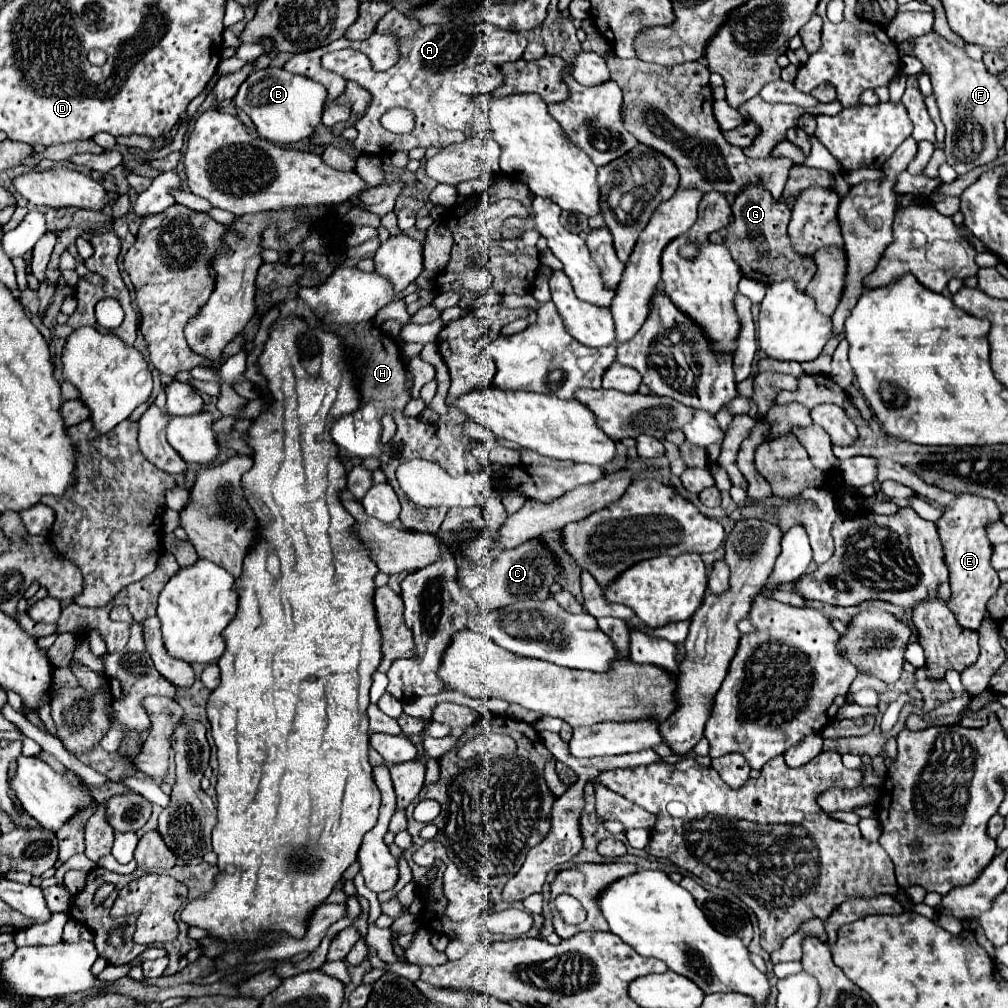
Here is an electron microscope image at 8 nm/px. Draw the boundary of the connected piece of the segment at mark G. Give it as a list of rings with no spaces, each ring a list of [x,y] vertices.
[[[749,185],[747,189],[743,189],[743,193],[735,195],[731,209],[735,221],[729,227],[709,235],[709,239],[719,241],[731,249],[731,255],[743,269],[745,277],[755,279],[763,285],[791,279],[799,289],[805,289],[815,275],[815,261],[813,257],[803,257],[801,253],[795,253],[795,249],[791,249],[791,241],[787,237],[787,225],[791,219],[789,205],[785,201],[775,201],[771,193],[767,193],[767,189],[763,189],[761,185]]]

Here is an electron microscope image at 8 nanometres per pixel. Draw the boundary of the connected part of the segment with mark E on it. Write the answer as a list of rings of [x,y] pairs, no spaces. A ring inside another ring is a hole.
[[[891,459],[879,463],[877,477],[879,477],[879,481],[893,479],[901,485],[907,485],[919,497],[925,497],[927,501],[943,507],[943,515],[937,521],[937,531],[939,531],[939,539],[943,545],[943,553],[945,553],[943,559],[949,569],[949,581],[951,581],[951,599],[947,605],[963,629],[977,631],[977,627],[981,625],[981,621],[987,615],[985,605],[999,587],[997,571],[991,569],[993,545],[987,539],[987,525],[1001,519],[1001,513],[999,513],[995,501],[987,501],[987,497],[975,497],[975,495],[955,495],[955,493],[947,493],[935,485],[927,485],[921,477],[915,477],[915,473],[911,473],[909,469],[905,469],[903,465],[899,465]]]

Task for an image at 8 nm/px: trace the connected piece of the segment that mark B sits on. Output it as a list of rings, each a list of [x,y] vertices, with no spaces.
[[[279,67],[253,71],[243,81],[233,99],[235,107],[241,107],[251,117],[259,137],[275,145],[297,143],[311,137],[317,125],[321,125],[325,101],[327,101],[327,89],[323,85],[303,75],[291,75]]]

